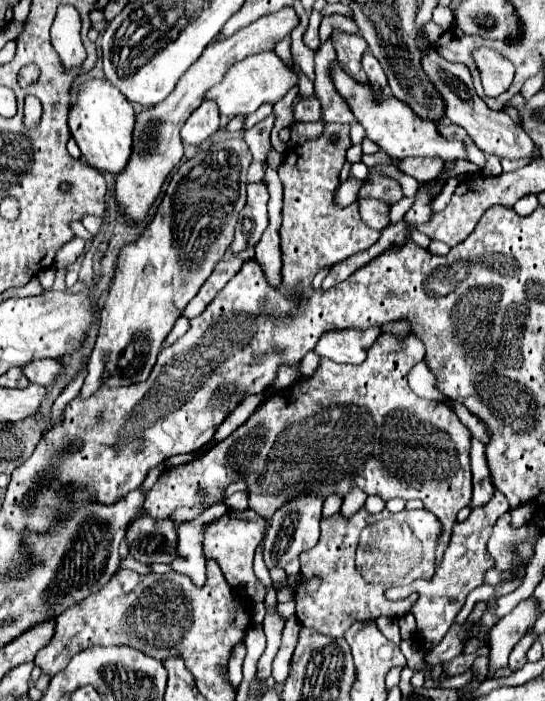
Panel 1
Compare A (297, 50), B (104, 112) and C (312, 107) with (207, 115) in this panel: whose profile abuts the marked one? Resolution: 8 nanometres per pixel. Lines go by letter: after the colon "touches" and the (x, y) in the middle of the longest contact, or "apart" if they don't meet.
A: apart
B: apart
C: apart

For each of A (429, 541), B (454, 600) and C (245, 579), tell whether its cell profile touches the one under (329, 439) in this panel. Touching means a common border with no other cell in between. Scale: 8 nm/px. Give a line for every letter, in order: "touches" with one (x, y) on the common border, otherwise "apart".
A: touches (440, 535)
B: touches (447, 546)
C: touches (257, 512)

